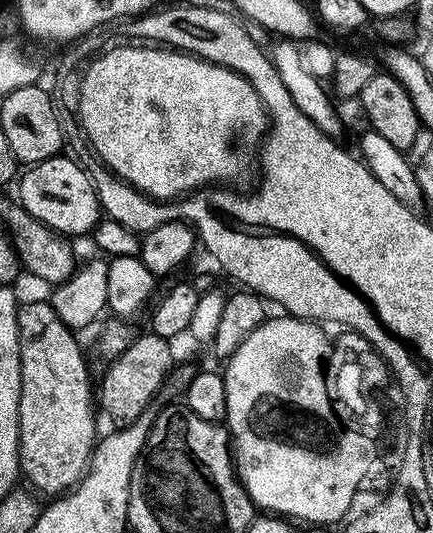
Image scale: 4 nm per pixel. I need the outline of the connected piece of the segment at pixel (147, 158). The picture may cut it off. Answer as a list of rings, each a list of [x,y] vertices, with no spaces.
[[[134,44],[131,46],[119,45],[106,54],[100,54],[84,67],[85,75],[81,78],[81,91],[77,94],[77,114],[81,117],[81,126],[93,145],[93,150],[98,154],[100,161],[108,169],[112,170],[118,178],[126,181],[142,194],[149,195],[154,200],[177,200],[190,192],[196,192],[210,184],[217,184],[220,178],[229,178],[233,170],[241,166],[241,158],[249,154],[257,146],[261,133],[267,130],[267,111],[261,97],[255,92],[255,88],[242,75],[237,74],[228,66],[217,66],[213,62],[206,62],[195,58],[191,54],[172,48],[154,48],[149,44]]]

